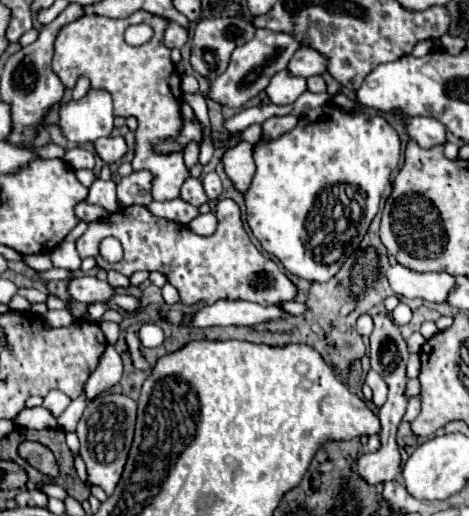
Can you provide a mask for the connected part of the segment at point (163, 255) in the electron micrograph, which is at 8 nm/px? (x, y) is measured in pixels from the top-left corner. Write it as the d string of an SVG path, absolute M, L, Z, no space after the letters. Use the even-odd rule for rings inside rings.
M226 198L216 204L214 212L218 218L216 232L212 236L198 236L190 232L188 226L156 218L146 206L120 208L118 212L88 224L88 230L76 240L76 250L80 258L92 256L100 268L116 270L128 278L138 270L162 272L178 290L180 302L186 306L194 306L198 302L212 304L218 298L248 300L260 306L276 306L282 300L294 300L296 286L284 276L272 258L266 258L252 244L244 232L240 206L234 200ZM106 236L114 236L122 242L124 256L116 264L106 262L98 252L98 244Z

